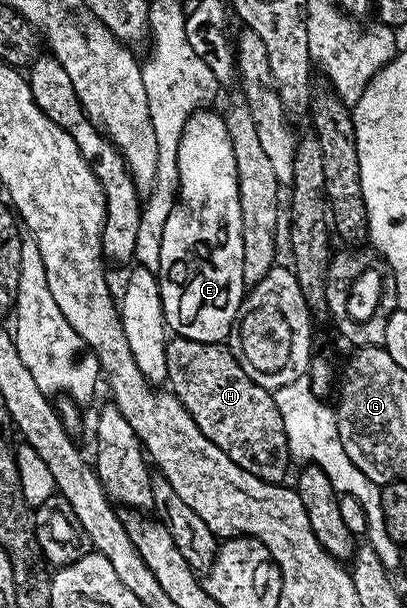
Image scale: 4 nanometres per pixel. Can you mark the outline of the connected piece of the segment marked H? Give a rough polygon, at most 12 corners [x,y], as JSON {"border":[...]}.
{"border":[[167,341],[170,392],[237,467],[279,483],[272,390],[214,341]]}

